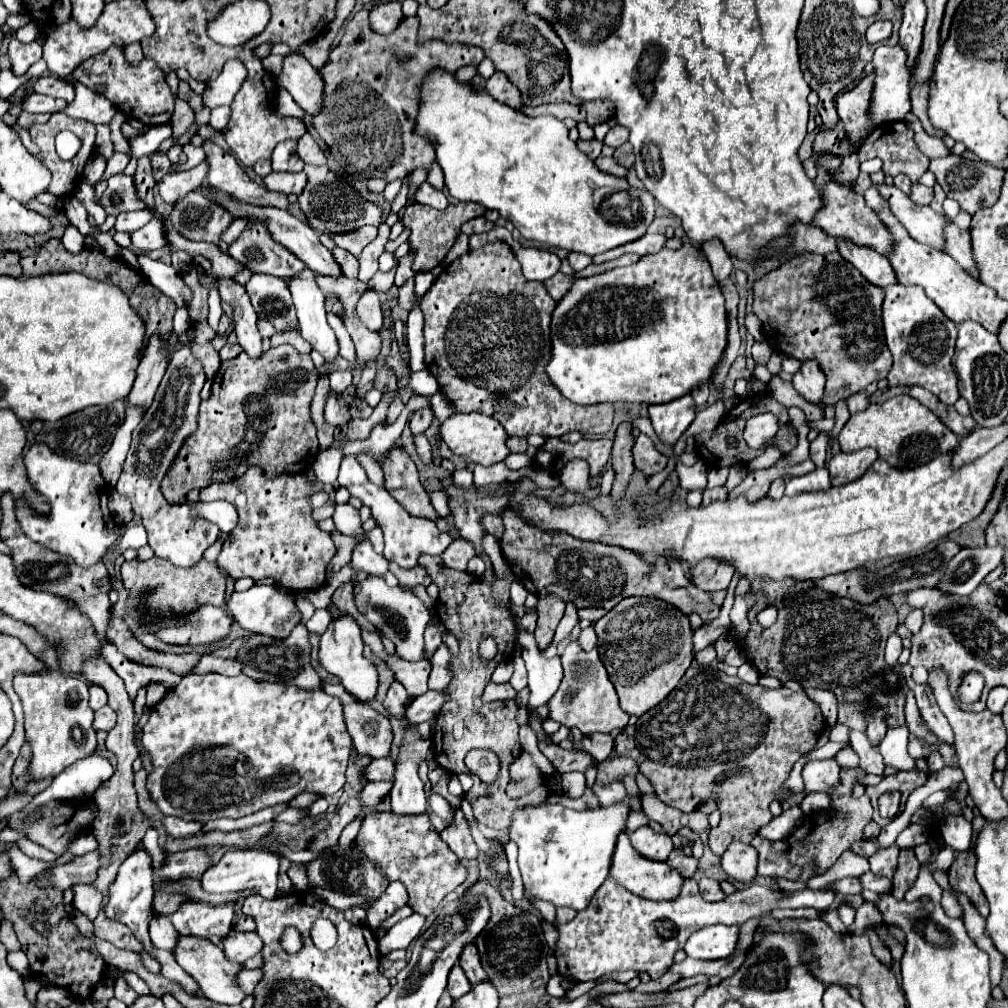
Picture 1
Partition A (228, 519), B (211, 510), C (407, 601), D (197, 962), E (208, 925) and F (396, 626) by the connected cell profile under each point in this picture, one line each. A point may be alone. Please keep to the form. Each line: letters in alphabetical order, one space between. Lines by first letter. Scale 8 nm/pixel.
A B
C F
D
E

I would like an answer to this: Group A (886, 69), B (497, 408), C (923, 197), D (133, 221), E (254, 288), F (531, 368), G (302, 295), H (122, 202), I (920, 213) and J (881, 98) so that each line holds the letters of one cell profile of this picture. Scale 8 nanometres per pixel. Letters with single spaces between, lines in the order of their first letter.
A J
B F
C
D
E
G
H
I

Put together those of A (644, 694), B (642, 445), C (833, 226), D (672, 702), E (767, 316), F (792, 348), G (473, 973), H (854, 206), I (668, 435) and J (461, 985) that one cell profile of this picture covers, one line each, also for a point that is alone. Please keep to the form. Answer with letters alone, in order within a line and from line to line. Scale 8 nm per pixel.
A
B
C H
D
E F
G
I
J

